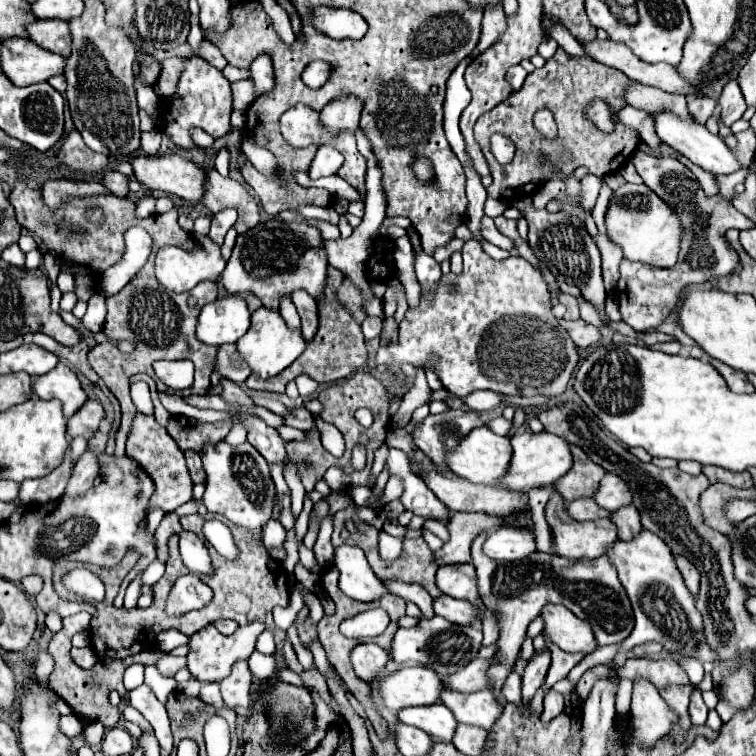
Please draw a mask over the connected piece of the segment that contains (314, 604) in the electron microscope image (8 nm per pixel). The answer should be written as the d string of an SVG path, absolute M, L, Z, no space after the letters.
M304 590L304 602L310 606L310 618L314 620L314 624L318 624L318 620L324 616L324 610L322 610L320 600L312 592Z

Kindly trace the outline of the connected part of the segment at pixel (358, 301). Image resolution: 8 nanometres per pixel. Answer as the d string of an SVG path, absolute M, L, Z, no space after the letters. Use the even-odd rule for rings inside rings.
M344 278L344 284L342 284L340 292L338 292L338 298L342 300L344 306L348 306L348 308L354 312L354 316L356 316L360 322L366 318L366 314L364 314L364 310L362 310L362 300L364 300L364 296L360 294L358 288L354 288L354 284L352 284L348 278Z

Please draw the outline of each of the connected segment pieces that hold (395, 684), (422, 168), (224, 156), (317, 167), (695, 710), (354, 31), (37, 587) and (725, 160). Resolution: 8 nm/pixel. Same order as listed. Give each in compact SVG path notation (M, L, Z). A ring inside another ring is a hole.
M424 666L402 668L378 680L378 692L392 712L408 706L430 706L440 698L440 676Z
M422 158L422 160L416 160L416 164L414 164L414 170L416 170L416 176L420 178L420 180L428 180L430 176L432 176L432 168L430 168L430 162L426 160L426 158Z
M222 148L214 160L214 168L222 174L222 176L228 176L228 164L230 164L230 154L226 148Z
M320 144L318 152L316 152L316 158L312 160L308 176L310 178L320 178L337 174L342 162L344 162L344 156L336 148L332 148L330 144Z
M696 688L694 694L692 694L692 700L690 700L690 718L692 718L692 724L694 724L694 726L706 724L706 712L708 712L708 708L704 706L702 694L700 694L700 690Z
M318 8L314 16L314 26L330 38L336 40L360 40L364 38L368 26L360 14L342 8Z
M28 576L28 578L24 580L24 584L26 584L26 594L28 594L28 596L36 596L36 594L42 590L44 580L42 580L40 576Z
M660 110L660 112L648 112L648 116L654 120L656 124L656 134L664 144L670 144L672 148L676 148L680 154L684 154L686 158L690 158L696 166L712 172L712 174L732 174L740 168L738 160L734 158L732 150L722 142L720 136L710 134L704 126L690 122L690 120L680 120L676 114L668 112L668 110Z

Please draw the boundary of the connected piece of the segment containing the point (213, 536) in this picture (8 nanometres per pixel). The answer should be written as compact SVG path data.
M206 520L204 526L202 526L202 534L206 538L206 542L210 546L216 548L218 554L222 554L224 558L236 558L238 556L238 550L234 546L234 540L232 540L232 534L230 534L230 528L224 526L222 522L218 520Z

